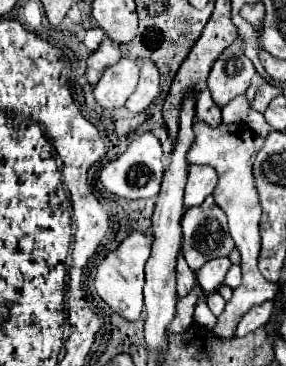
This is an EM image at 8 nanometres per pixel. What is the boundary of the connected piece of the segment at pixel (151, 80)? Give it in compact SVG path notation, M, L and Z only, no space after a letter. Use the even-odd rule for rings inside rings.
M141 62L141 78L137 90L125 102L125 108L131 112L143 112L159 94L159 70L151 62Z

